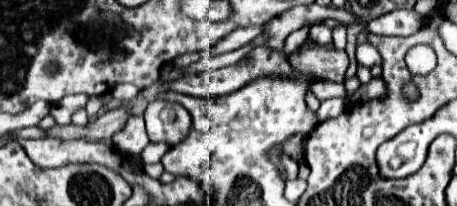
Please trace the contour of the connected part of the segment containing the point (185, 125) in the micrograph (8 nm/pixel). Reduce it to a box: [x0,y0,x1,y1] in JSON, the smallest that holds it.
[145,101,191,147]

